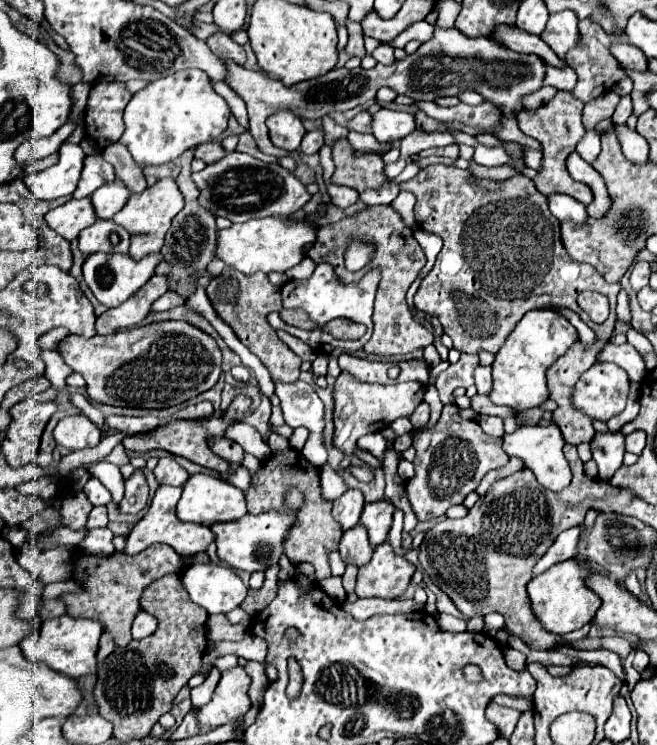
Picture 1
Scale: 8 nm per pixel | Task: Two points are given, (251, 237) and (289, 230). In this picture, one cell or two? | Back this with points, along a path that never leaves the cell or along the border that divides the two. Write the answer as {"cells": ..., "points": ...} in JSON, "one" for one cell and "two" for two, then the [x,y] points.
{"cells":"one","points":[[272,242]]}

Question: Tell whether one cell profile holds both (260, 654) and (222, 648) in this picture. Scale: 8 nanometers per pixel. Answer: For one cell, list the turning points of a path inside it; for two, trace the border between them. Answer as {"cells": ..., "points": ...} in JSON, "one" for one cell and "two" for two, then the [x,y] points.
{"cells":"one","points":[[241,647]]}

